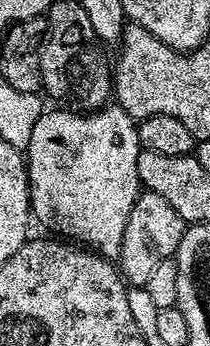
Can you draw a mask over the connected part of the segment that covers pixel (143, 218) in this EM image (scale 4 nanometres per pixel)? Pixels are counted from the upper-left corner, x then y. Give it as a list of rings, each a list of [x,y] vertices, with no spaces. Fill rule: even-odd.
[[[143,191],[128,214],[128,226],[124,226],[124,238],[116,257],[117,267],[127,285],[145,286],[148,277],[156,271],[157,264],[177,253],[180,238],[187,227],[186,221],[176,214],[176,210],[172,210],[172,206],[168,206],[168,202],[164,202],[164,198],[160,198],[160,194]]]

